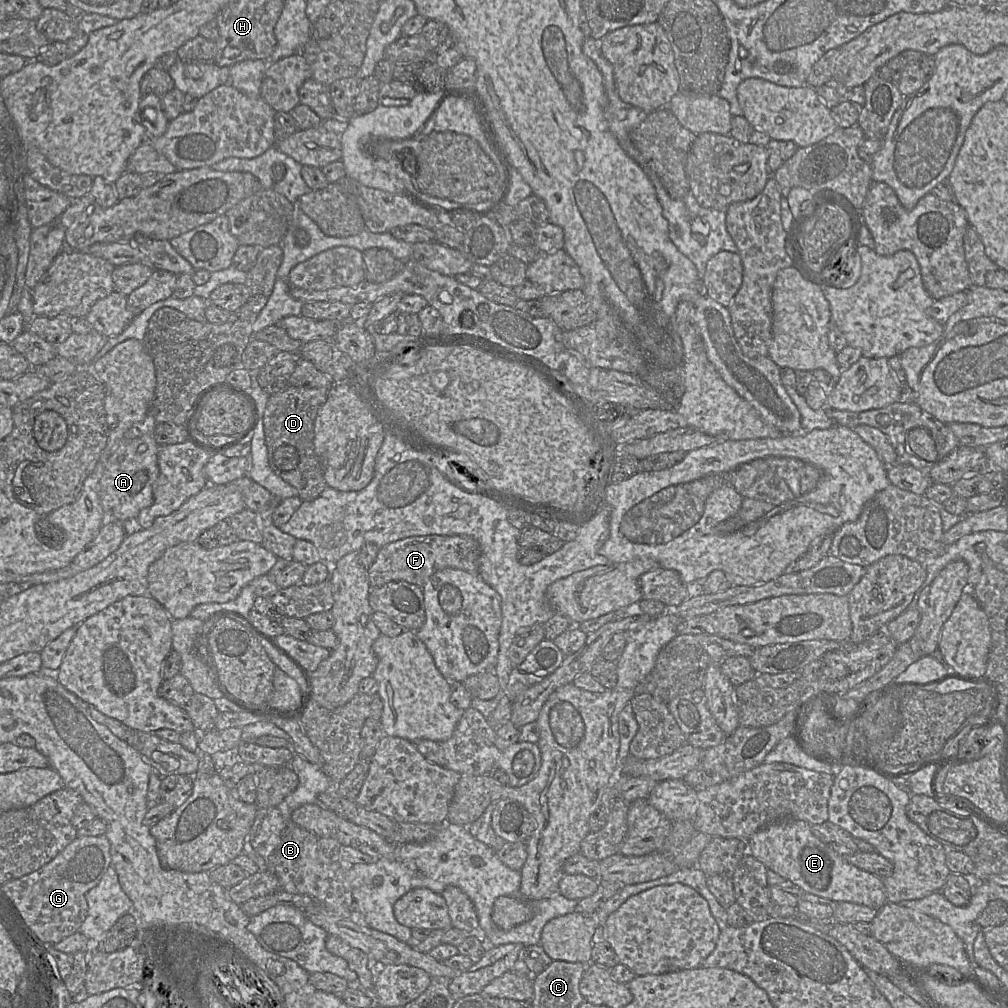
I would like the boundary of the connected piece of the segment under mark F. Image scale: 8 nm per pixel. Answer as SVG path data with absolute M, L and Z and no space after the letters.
M426 535L408 537L379 549L376 560L367 570L369 583L373 588L393 581L405 581L422 588L432 574L445 568L479 574L480 556L479 543L469 536Z

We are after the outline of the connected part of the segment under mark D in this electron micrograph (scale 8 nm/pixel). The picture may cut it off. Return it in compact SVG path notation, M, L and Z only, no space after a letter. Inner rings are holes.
M289 385L271 394L264 411L263 424L268 462L274 473L295 487L302 501L313 501L328 486L314 449L314 423L319 408L328 394L324 387L295 387Z

